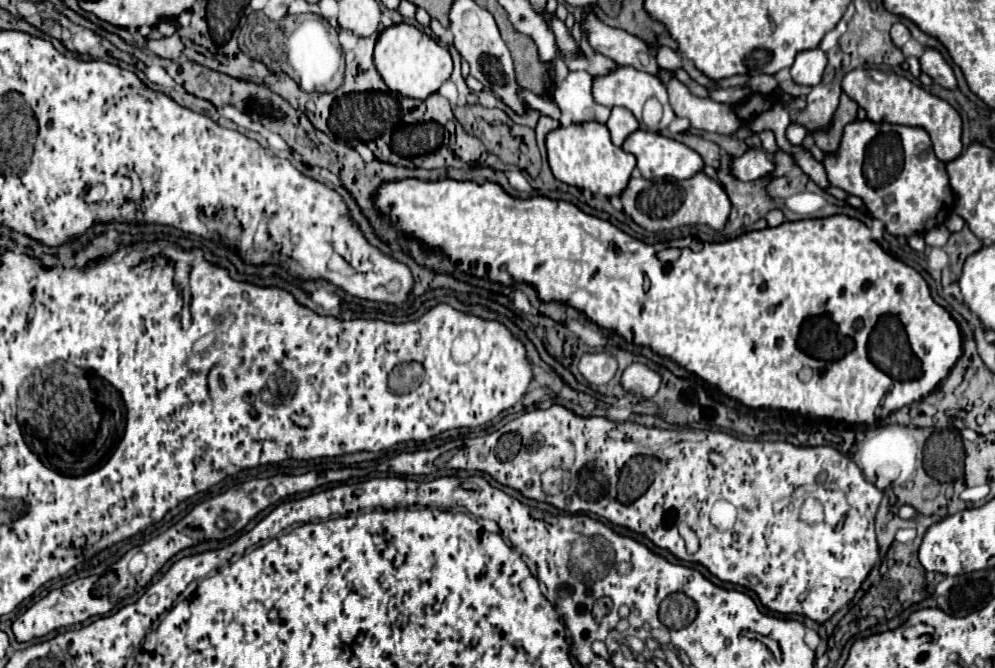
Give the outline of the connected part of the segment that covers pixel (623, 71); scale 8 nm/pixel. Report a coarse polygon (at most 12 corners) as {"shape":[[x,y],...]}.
{"shape":[[615,66],[593,76],[597,104],[627,108],[639,120],[645,100],[663,102],[665,130],[677,116],[665,84],[649,72]]}

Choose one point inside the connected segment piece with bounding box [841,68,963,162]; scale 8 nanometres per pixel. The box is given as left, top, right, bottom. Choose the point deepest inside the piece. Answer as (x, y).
(885, 97)

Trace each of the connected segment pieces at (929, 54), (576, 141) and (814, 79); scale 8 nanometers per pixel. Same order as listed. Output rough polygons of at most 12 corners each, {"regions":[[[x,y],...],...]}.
{"regions":[[[925,48],[921,70],[943,88],[957,88],[953,68],[937,48]],[[601,122],[547,134],[553,176],[619,196],[635,156]],[[821,48],[803,50],[791,66],[797,84],[815,86],[827,64]]]}

